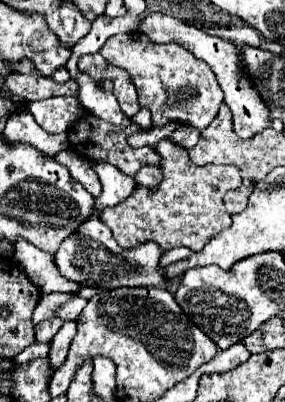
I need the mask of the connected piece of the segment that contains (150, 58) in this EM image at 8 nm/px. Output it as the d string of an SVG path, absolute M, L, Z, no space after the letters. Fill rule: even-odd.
M115 34L99 50L99 54L113 66L121 66L129 72L133 84L137 86L139 104L151 112L153 128L163 128L169 122L181 126L193 126L197 130L207 128L217 116L219 104L223 102L223 90L219 88L211 68L187 52L179 44L155 44L147 36L133 34ZM195 90L195 96L189 94Z

